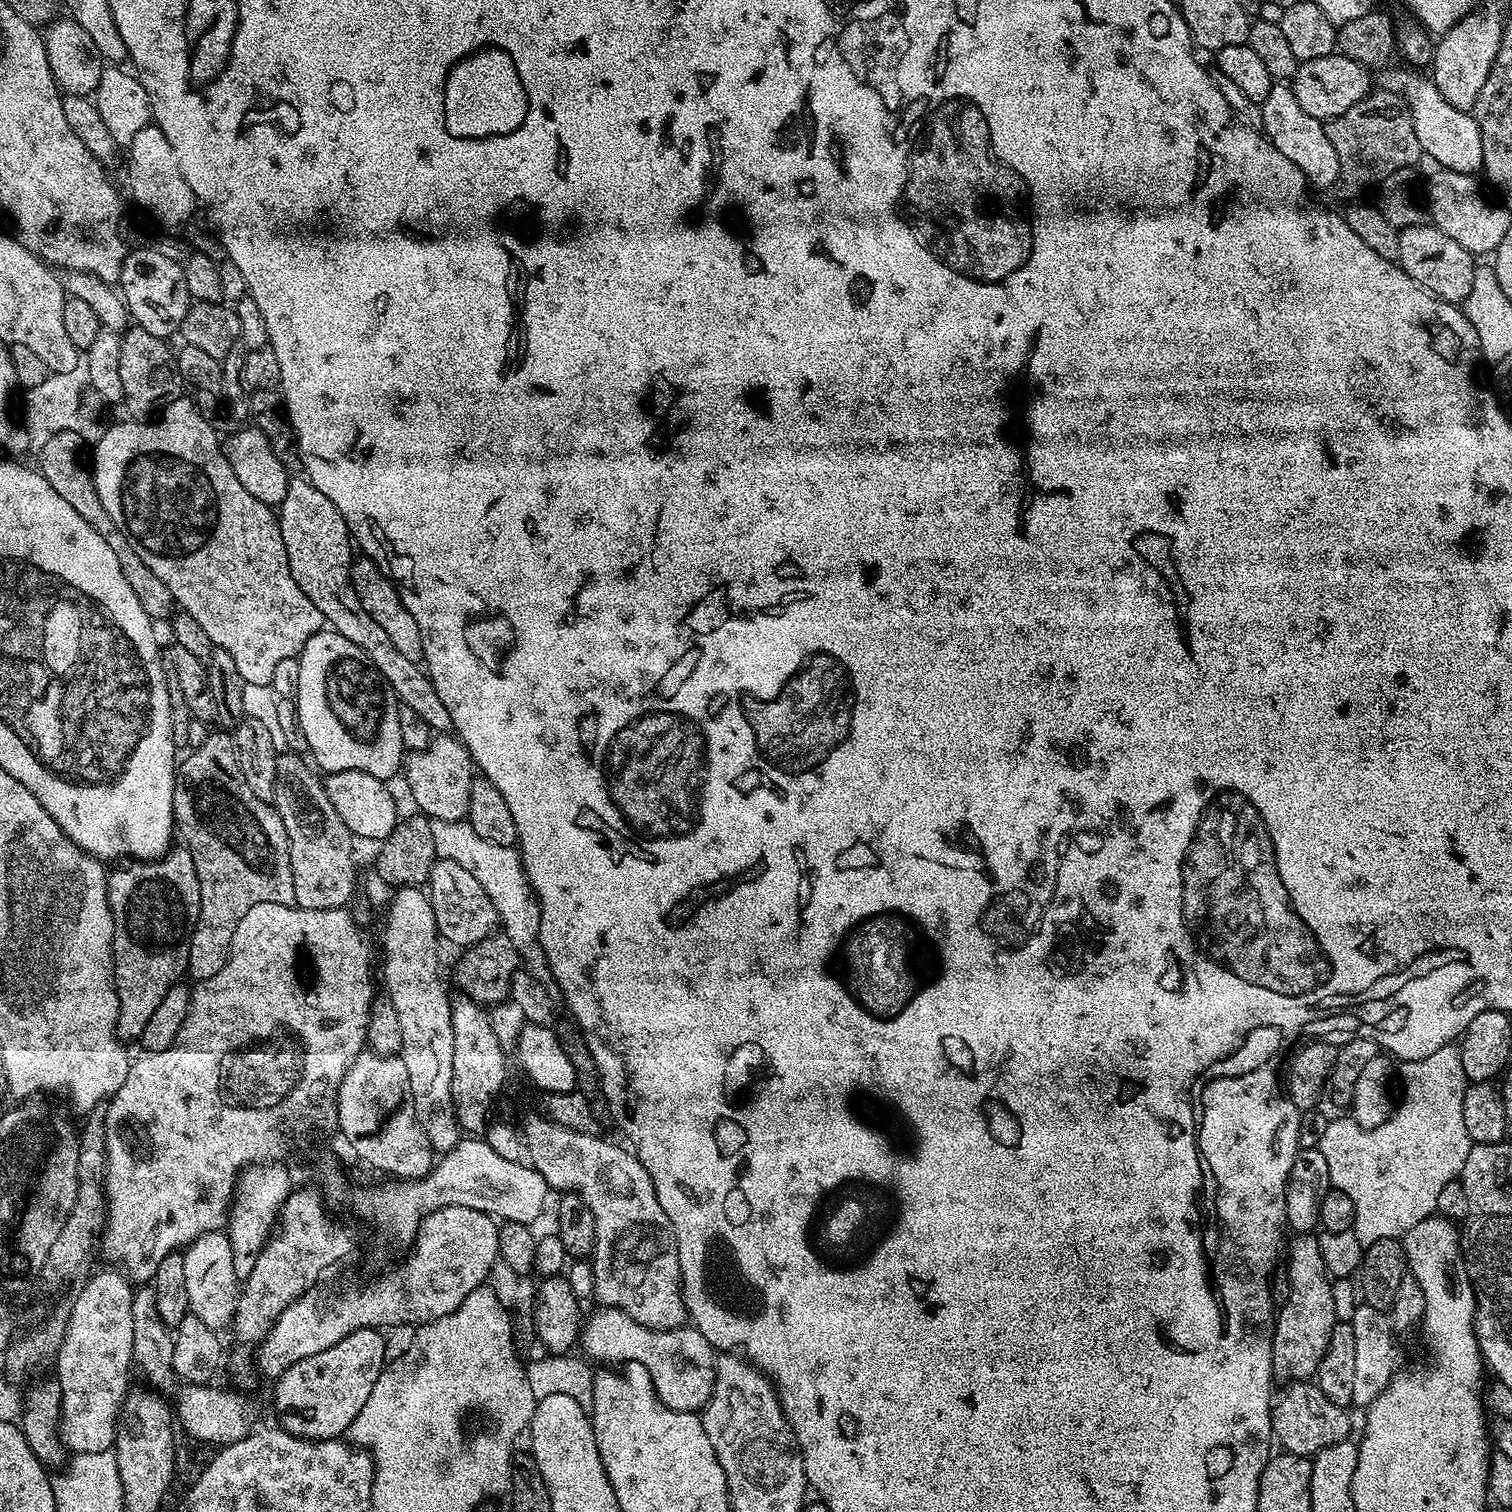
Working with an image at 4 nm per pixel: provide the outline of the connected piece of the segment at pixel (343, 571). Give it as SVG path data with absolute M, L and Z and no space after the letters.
M292 478L288 481L286 496L278 506L278 519L282 530L282 542L286 542L286 554L290 574L294 582L318 606L325 621L342 638L350 638L370 662L386 678L386 682L394 690L396 699L401 704L410 706L422 717L433 733L444 734L452 727L450 710L446 710L446 702L438 698L438 690L432 680L426 675L425 669L420 664L410 662L390 642L386 630L370 618L366 610L362 610L362 602L358 602L358 594L354 594L352 585L352 561L354 559L354 541L348 530L348 523L338 514L338 506L318 490L307 478Z

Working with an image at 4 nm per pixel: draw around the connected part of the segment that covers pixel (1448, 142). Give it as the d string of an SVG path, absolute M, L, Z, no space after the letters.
M1403 66L1377 69L1373 75L1373 85L1379 91L1398 93L1404 97L1411 111L1414 132L1418 137L1421 151L1436 160L1439 167L1454 173L1475 175L1482 167L1482 136L1475 116L1458 110L1442 98L1441 91L1434 86L1431 77L1422 76L1417 69Z

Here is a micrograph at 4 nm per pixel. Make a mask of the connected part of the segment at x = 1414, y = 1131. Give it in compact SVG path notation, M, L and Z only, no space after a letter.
M1447 1044L1442 1046L1442 1050L1434 1050L1434 1054L1429 1054L1426 1058L1418 1058L1417 1060L1405 1060L1399 1065L1398 1072L1404 1075L1404 1097L1399 1097L1398 1103L1394 1108L1394 1125L1396 1129L1393 1130L1389 1136L1380 1136L1384 1134L1376 1134L1372 1141L1365 1146L1364 1152L1360 1152L1360 1140L1356 1136L1348 1136L1347 1119L1335 1120L1329 1119L1326 1126L1326 1132L1322 1135L1322 1140L1319 1145L1319 1150L1326 1158L1327 1169L1329 1170L1329 1182L1331 1187L1342 1190L1343 1193L1348 1194L1352 1202L1354 1202L1354 1220L1352 1226L1352 1233L1358 1238L1358 1242L1362 1245L1369 1246L1382 1239L1403 1238L1407 1232L1414 1230L1414 1226L1418 1226L1418 1222L1425 1220L1427 1216L1433 1215L1437 1211L1436 1203L1440 1200L1440 1195L1444 1192L1444 1187L1448 1183L1455 1181L1460 1175L1462 1166L1466 1162L1466 1154L1470 1154L1472 1149L1472 1139L1466 1134L1466 1122L1462 1122L1462 1098L1464 1097L1464 1090L1468 1087L1469 1081L1466 1074L1462 1070L1462 1054L1456 1044Z

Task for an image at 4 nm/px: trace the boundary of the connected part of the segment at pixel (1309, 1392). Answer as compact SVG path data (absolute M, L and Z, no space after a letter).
M1293 1381L1289 1383L1287 1388L1280 1396L1275 1399L1272 1408L1272 1430L1277 1443L1279 1442L1285 1447L1283 1448L1289 1455L1312 1457L1327 1446L1337 1445L1351 1437L1352 1422L1348 1416L1349 1411L1340 1406L1336 1406L1324 1394L1320 1387L1311 1381Z

